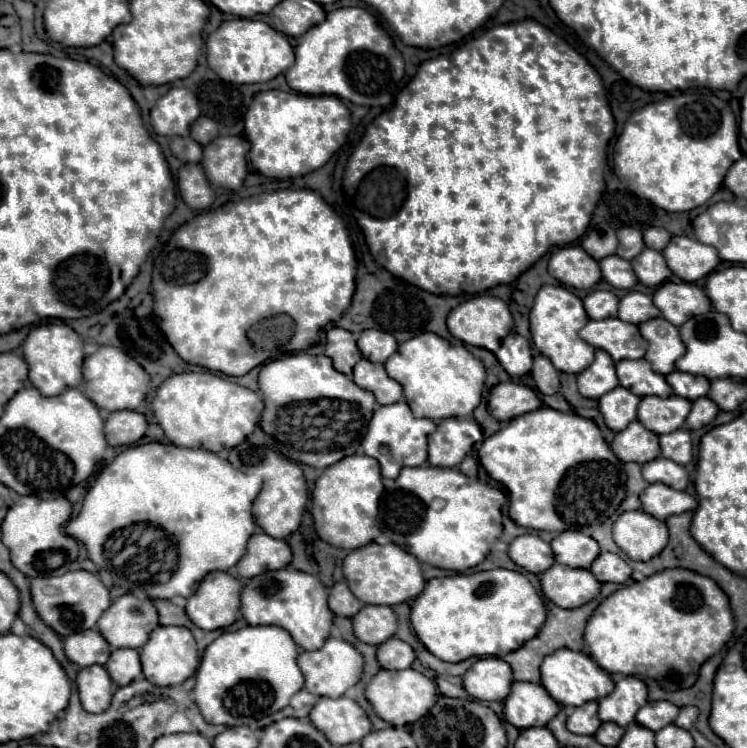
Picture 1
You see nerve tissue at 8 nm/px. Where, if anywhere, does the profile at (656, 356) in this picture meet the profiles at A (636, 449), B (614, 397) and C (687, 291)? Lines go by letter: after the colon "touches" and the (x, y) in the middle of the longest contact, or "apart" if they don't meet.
A: apart
B: apart
C: touches (669, 321)

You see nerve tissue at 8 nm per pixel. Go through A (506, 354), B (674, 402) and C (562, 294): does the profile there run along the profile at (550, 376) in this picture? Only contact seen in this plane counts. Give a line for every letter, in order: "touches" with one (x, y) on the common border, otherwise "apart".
A: touches (532, 362)
B: apart
C: touches (550, 359)

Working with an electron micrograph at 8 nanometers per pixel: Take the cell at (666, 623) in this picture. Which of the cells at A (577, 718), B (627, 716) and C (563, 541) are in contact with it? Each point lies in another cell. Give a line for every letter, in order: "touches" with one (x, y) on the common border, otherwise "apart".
A: apart
B: touches (632, 675)
C: apart

